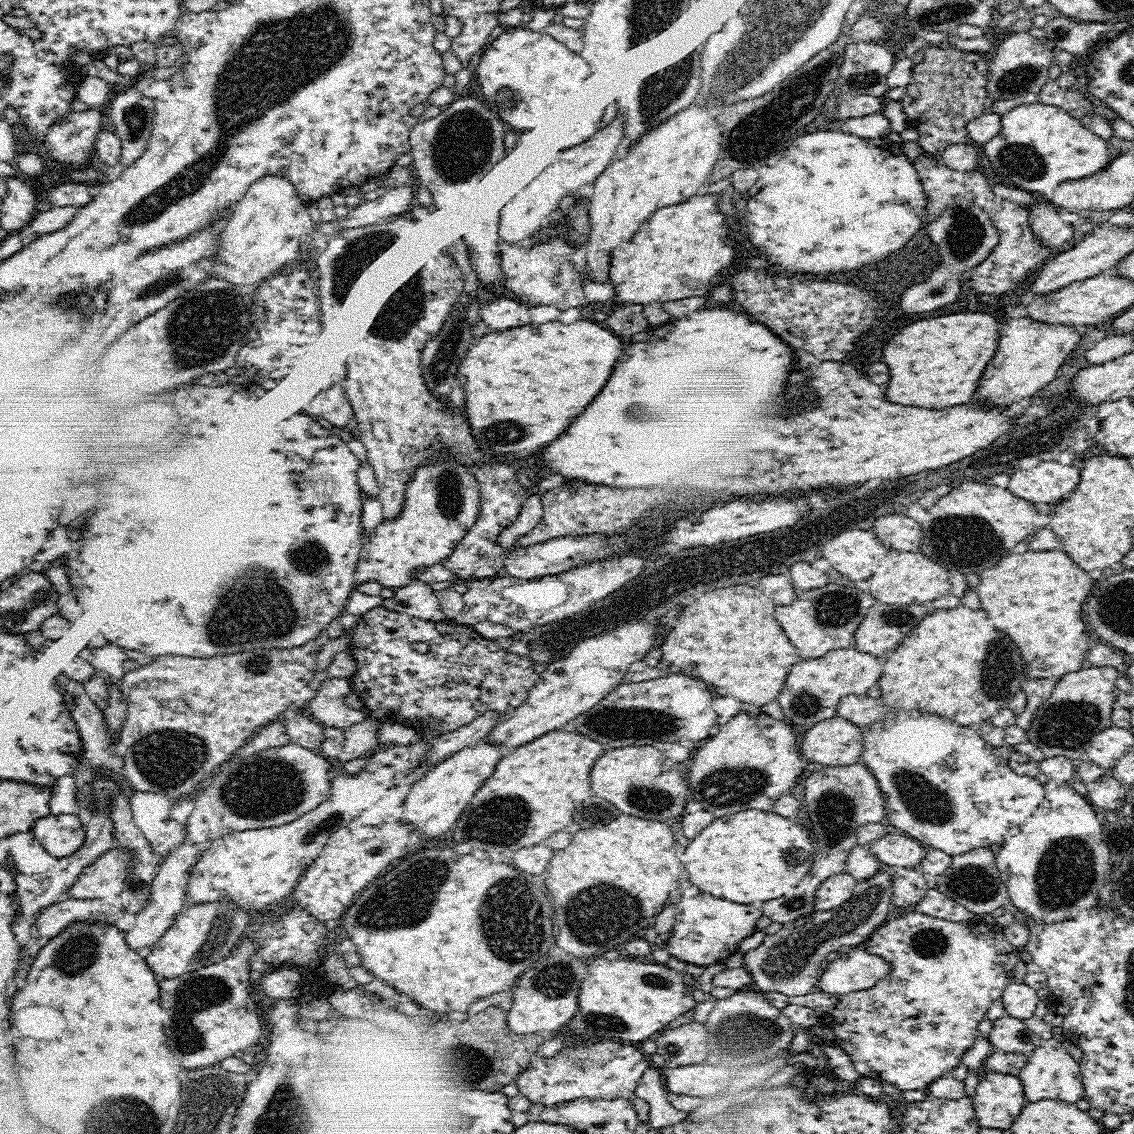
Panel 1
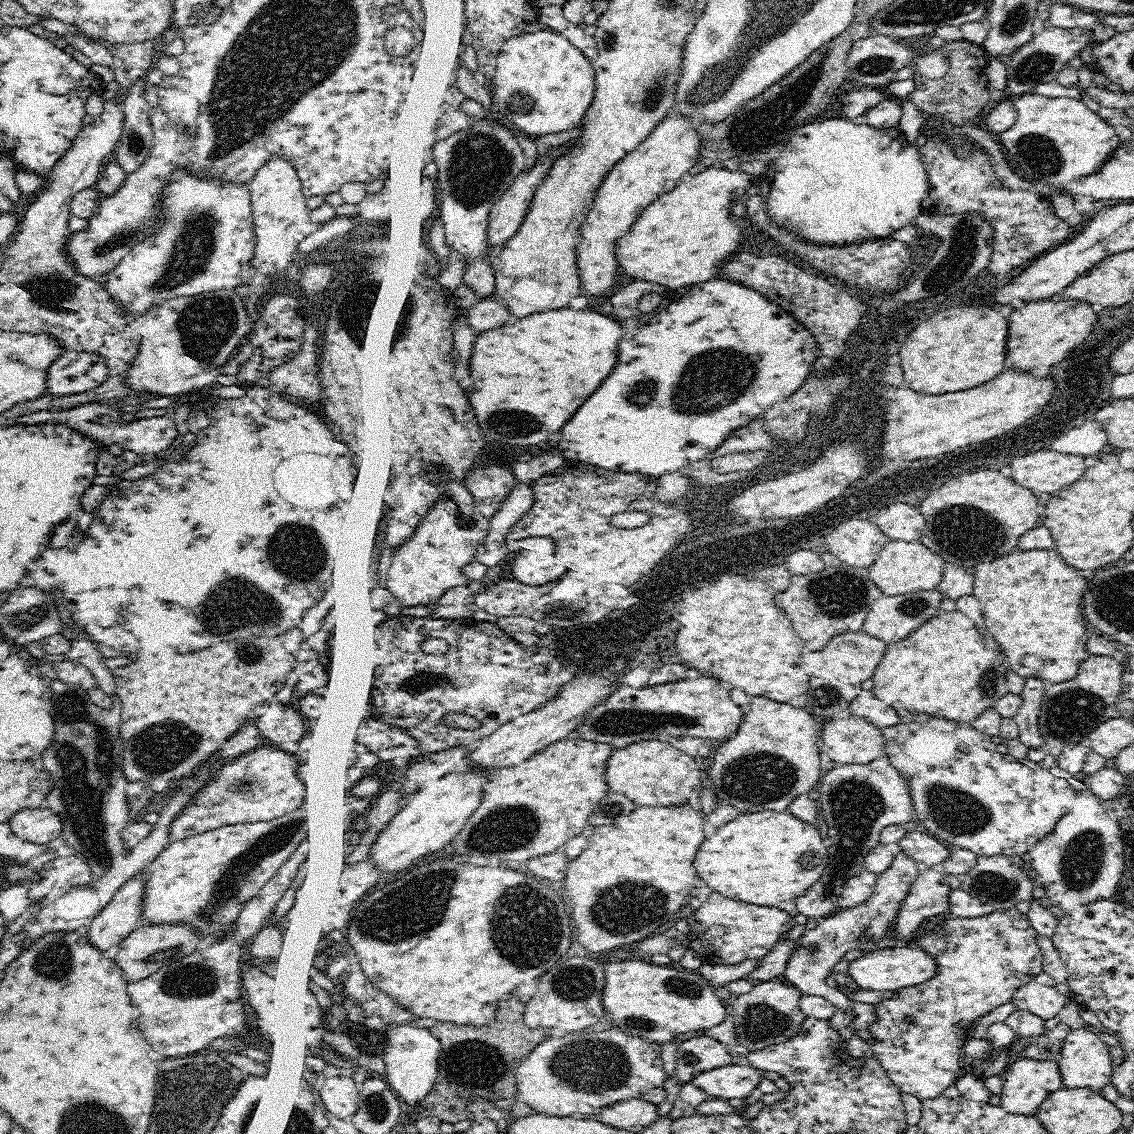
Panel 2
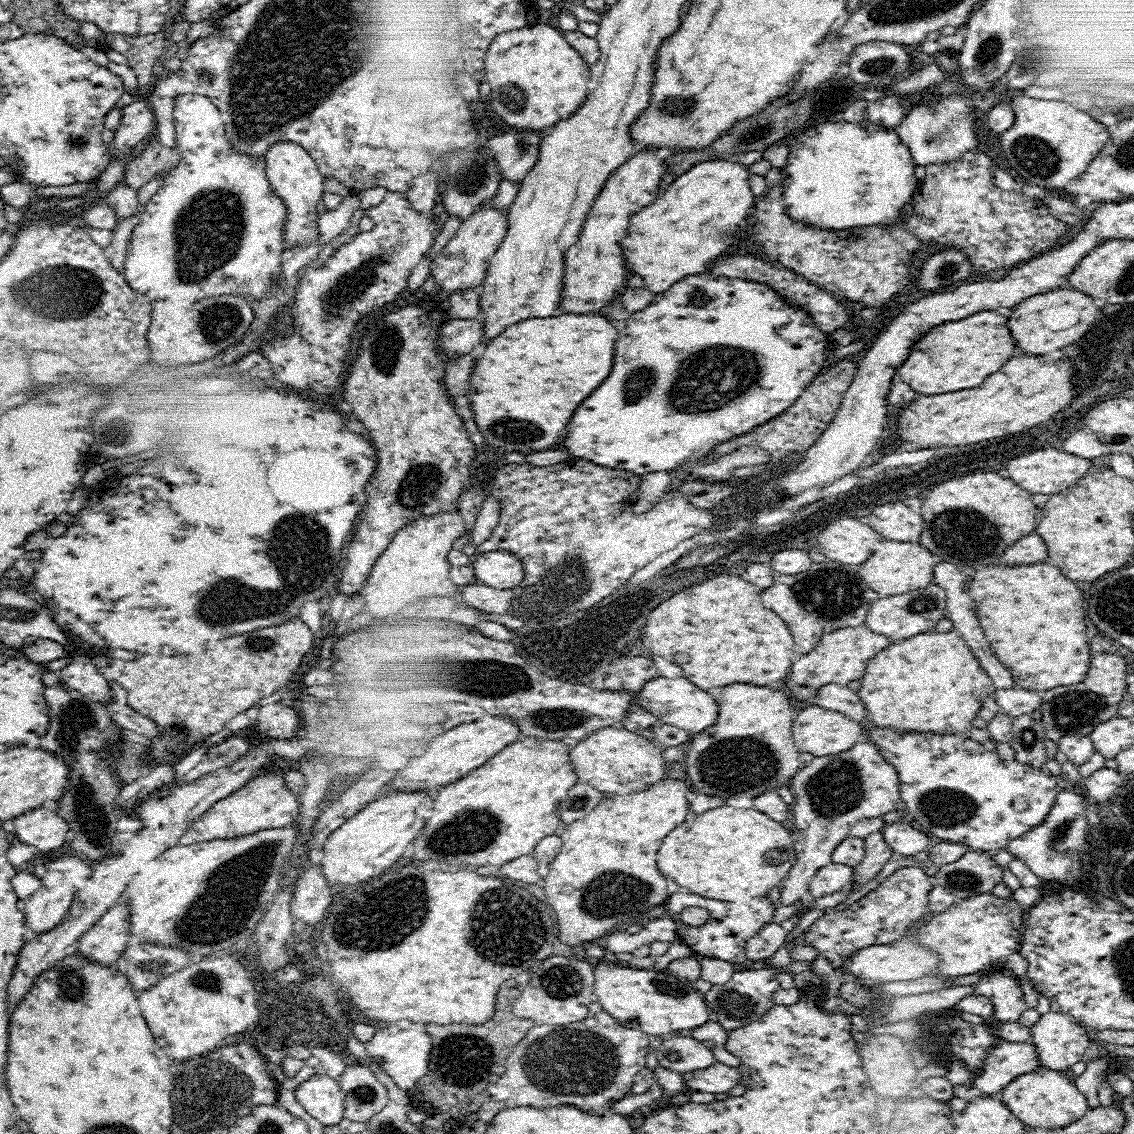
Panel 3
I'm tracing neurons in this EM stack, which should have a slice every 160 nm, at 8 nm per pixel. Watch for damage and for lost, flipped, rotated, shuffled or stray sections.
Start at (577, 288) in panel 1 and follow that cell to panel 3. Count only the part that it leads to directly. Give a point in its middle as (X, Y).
(525, 280)

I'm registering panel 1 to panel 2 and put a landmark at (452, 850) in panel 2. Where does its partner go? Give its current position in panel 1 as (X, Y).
(437, 852)

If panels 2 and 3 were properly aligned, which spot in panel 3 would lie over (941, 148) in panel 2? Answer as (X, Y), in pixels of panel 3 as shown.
(929, 149)

